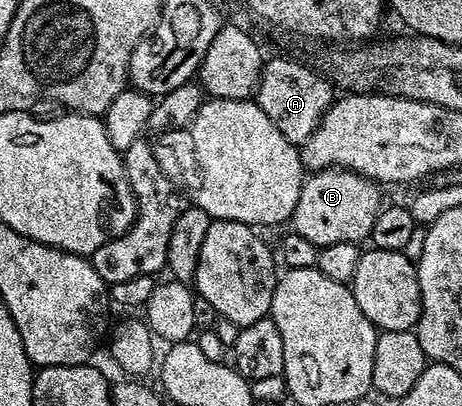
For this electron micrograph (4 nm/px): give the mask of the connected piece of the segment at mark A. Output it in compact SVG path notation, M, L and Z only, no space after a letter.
M269 58L260 70L254 101L262 109L262 113L266 113L266 117L270 117L274 125L278 125L286 141L303 145L320 124L324 110L332 104L333 98L333 84L325 79L315 66L308 64L307 67L306 64L295 63L292 59Z

